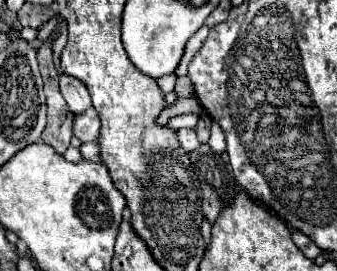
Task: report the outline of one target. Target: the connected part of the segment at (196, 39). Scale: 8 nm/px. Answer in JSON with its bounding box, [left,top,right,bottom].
[175,26,209,76]

